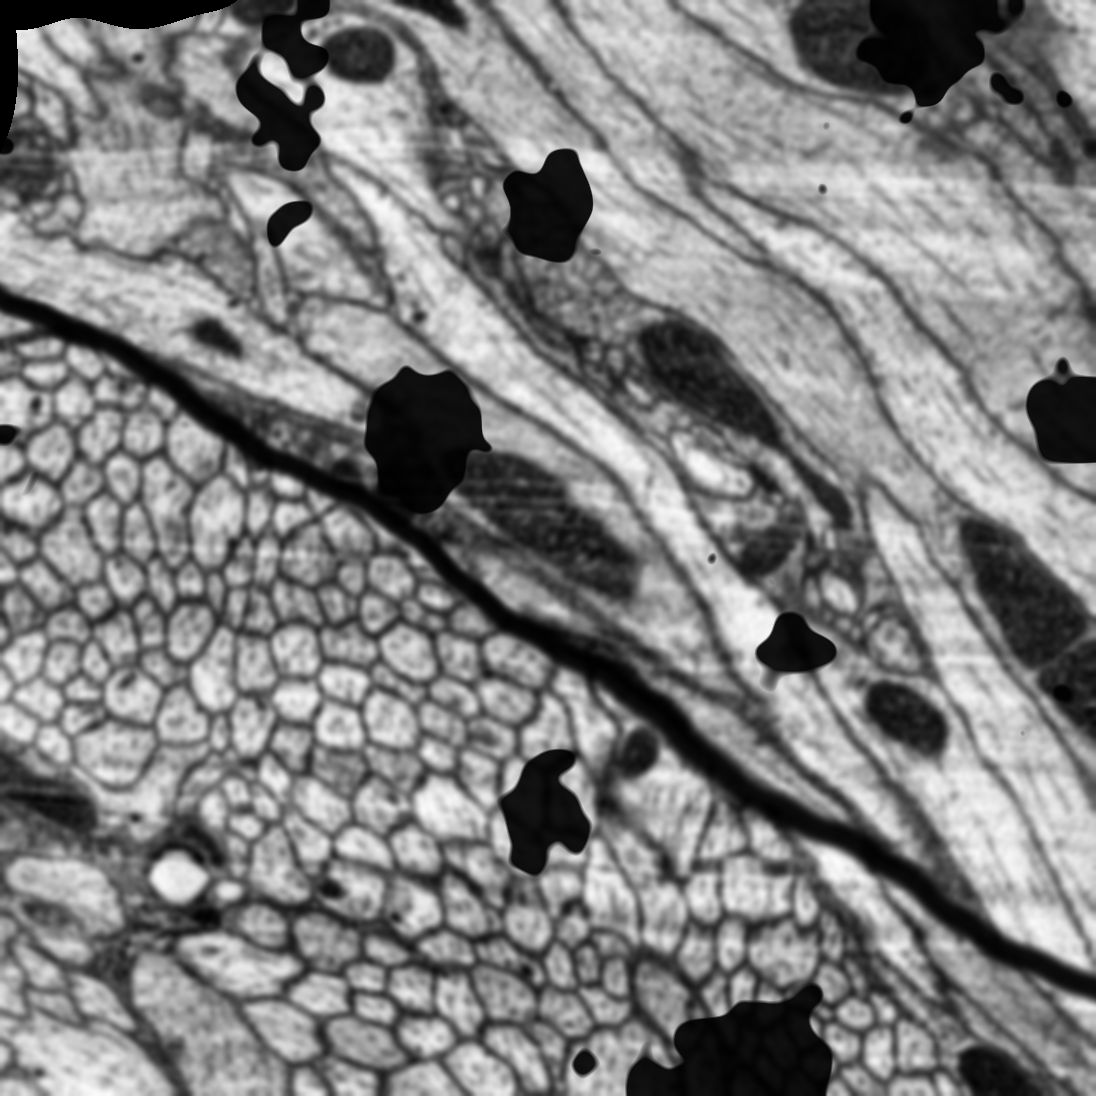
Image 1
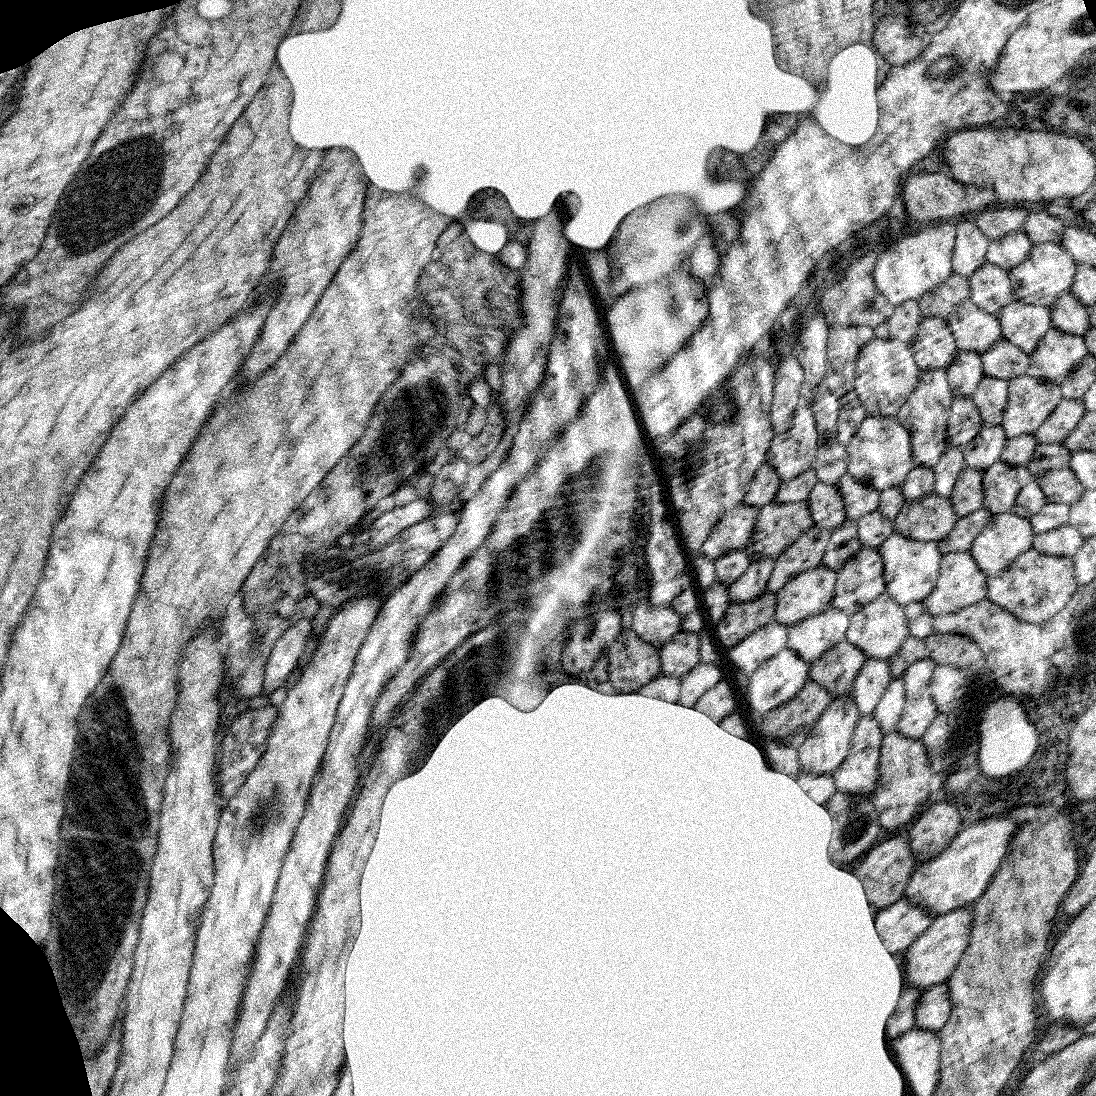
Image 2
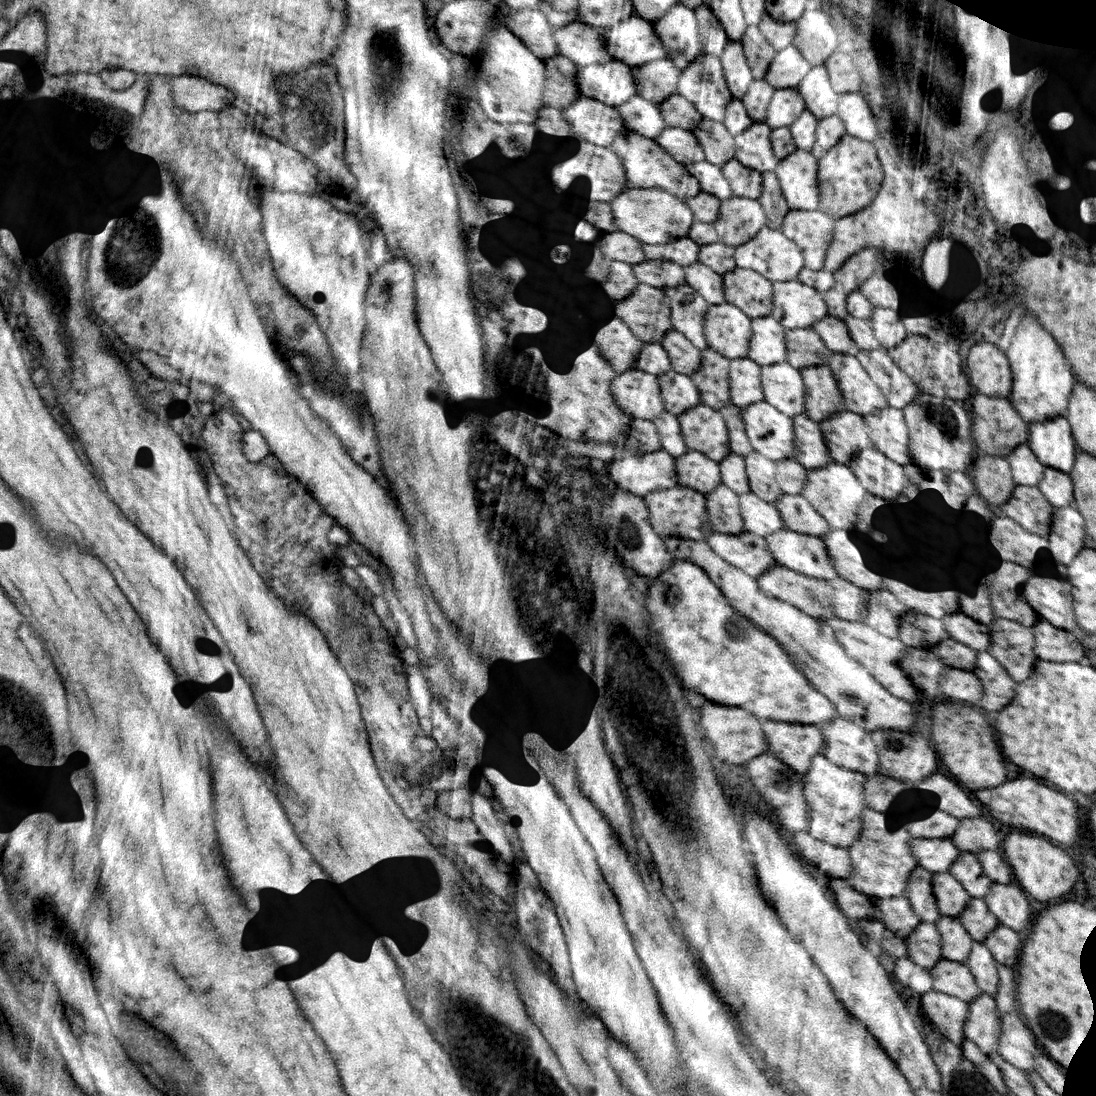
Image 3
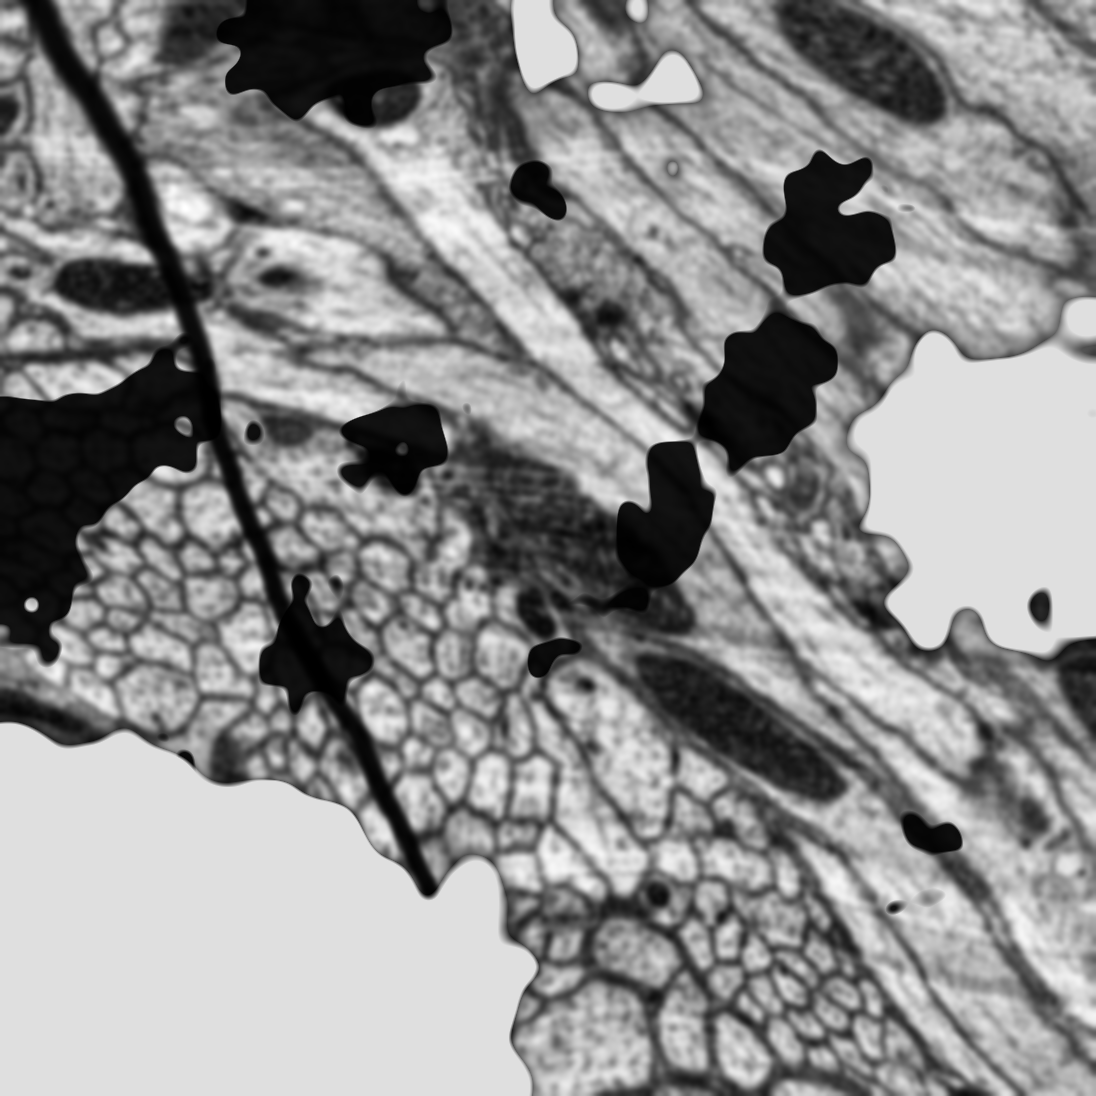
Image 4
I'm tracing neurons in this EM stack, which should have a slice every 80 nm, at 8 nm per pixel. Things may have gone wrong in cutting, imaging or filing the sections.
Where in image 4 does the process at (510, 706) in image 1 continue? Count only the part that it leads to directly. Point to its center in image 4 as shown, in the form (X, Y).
(478, 695)

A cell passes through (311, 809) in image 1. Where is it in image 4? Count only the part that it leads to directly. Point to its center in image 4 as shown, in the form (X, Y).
(354, 783)

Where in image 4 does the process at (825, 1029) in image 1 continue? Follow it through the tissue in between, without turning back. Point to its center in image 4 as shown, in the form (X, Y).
(834, 1017)

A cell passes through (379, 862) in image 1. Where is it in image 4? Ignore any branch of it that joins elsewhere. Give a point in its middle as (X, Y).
(373, 830)

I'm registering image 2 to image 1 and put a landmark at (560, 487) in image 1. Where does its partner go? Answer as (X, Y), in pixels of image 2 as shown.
(565, 490)

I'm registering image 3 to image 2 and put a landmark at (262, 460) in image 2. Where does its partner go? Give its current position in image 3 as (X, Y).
(324, 760)

